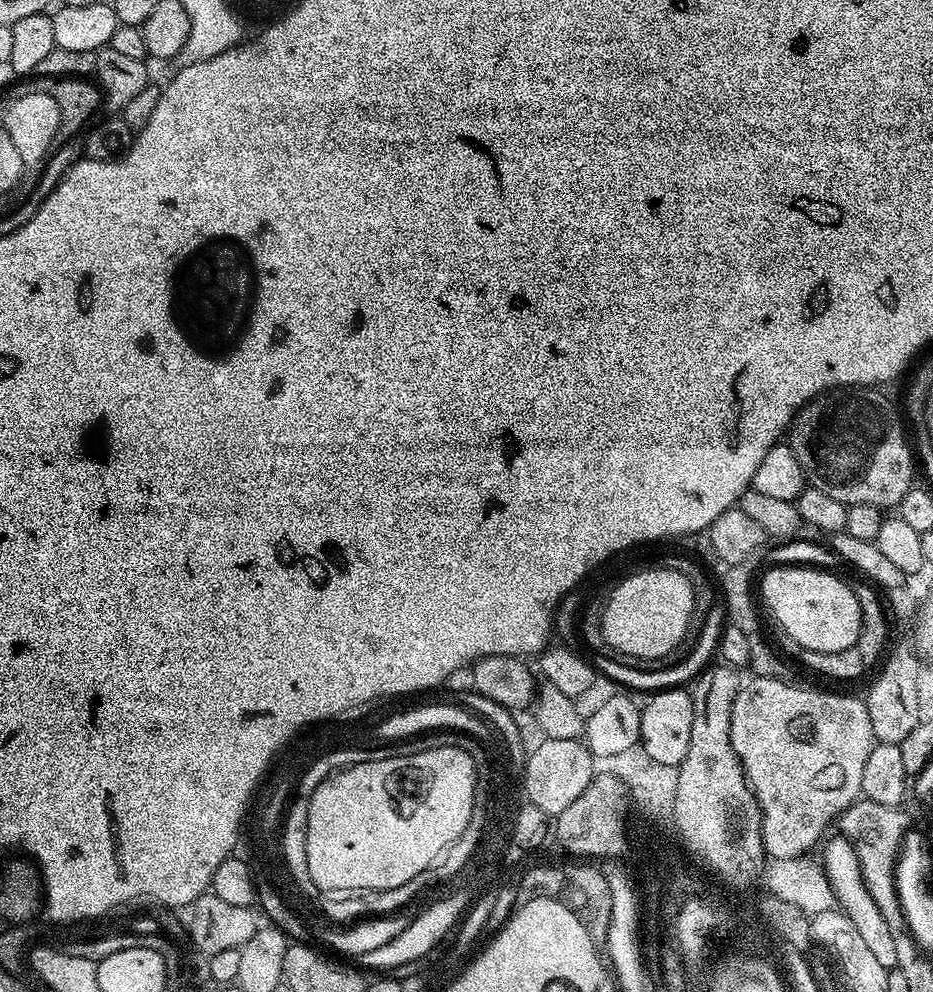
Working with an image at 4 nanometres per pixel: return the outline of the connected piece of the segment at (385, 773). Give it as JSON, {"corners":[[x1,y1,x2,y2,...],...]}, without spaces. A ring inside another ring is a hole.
{"corners":[[442,746,432,750,422,750,420,754,409,757,384,758,381,761,362,762,350,765,325,778,309,798,309,833,306,834,306,860,309,863,310,878,317,888,325,894,352,894,357,890,374,888,377,893,402,886,418,874,432,867,456,843,466,830,471,820,472,808,475,806,476,768,470,754,454,746]]}

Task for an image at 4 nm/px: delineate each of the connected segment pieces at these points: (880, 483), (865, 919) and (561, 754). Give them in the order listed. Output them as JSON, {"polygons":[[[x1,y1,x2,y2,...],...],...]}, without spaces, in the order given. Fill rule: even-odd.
{"polygons":[[[872,386,821,392,792,419,786,442,794,450,794,458,798,458,811,487,846,505,869,504,892,510,914,486,914,448,909,433,904,433,906,424,901,413,899,416,880,392,883,391]],[[835,839,830,841,828,845,826,845,827,843,823,845,823,848,825,848,822,869,827,880,827,887,831,888,839,911,845,912,850,918,850,922,854,922,854,927,858,930,859,936,866,941,866,947,878,957,878,963,891,970,896,967,898,962,893,935,890,934,890,929,886,926,886,921,882,918,882,914,862,878,857,852,854,850,851,840]],[[545,739,527,757,528,765,522,768,523,786,529,800,548,817,556,818,586,790,594,775,594,757,579,739]]]}

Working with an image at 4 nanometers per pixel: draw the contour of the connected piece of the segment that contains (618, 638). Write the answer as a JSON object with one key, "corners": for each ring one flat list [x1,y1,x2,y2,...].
{"corners":[[665,566,648,568,628,576,613,592,607,593,601,630,605,645,624,658,659,660,673,652,682,642,696,606,692,584,678,570]]}

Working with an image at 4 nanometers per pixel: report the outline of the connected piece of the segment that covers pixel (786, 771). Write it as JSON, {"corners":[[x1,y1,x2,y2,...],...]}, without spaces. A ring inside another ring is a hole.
{"corners":[[756,676,752,678,752,681,745,683,738,695,734,698,734,706,732,707,732,713,730,714,730,742,734,746,734,754,738,754,740,764,744,768,744,777,748,779,748,784,752,787,752,791,756,793,756,800,760,803,760,810,764,817,764,842,765,850,768,852,771,859,792,859,795,860,797,857,803,857,805,854,811,853,811,848,816,843,821,843,820,835,828,828,828,823,835,821,839,817,840,813,846,811,854,801,861,795,860,787,862,786,862,769,866,767,866,758,870,758,870,750,874,743,874,737,872,735,872,727,870,726,870,714,868,713,868,705,863,699,855,700,852,696,839,696,836,692,815,692,812,688,800,688,799,683,787,684,786,682,778,682,774,678,762,678]]}

